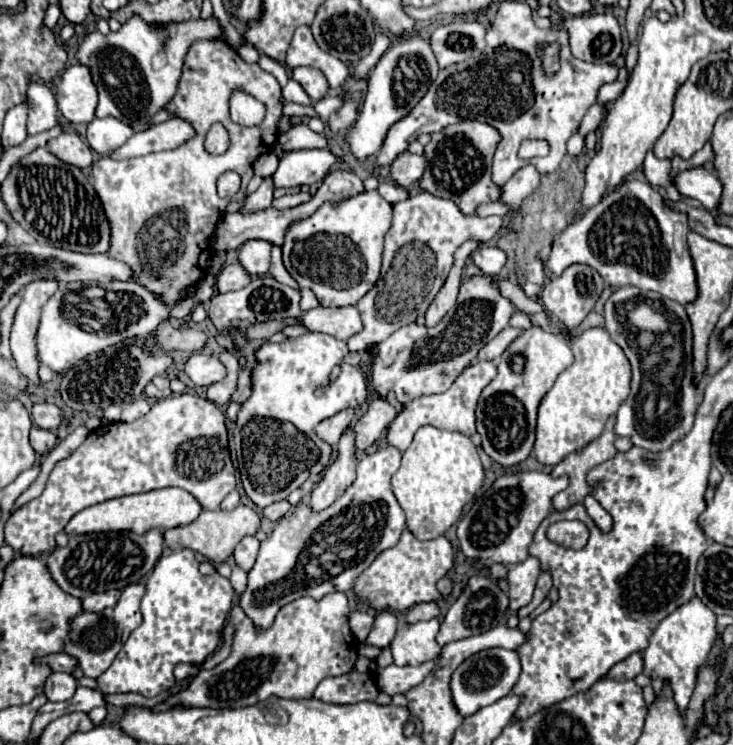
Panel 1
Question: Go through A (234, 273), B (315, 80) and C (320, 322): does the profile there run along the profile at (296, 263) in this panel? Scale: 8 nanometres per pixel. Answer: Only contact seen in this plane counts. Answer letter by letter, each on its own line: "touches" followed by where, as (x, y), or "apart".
A: apart
B: apart
C: touches (336, 306)

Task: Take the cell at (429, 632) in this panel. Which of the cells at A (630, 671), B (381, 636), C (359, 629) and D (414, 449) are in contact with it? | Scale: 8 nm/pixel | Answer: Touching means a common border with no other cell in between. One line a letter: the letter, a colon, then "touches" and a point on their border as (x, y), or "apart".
A: apart
B: touches (395, 634)
C: apart
D: apart

